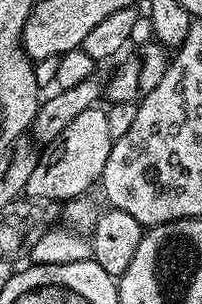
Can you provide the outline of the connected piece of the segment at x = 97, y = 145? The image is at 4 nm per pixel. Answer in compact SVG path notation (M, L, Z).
M94 106L83 110L83 114L71 118L71 123L63 130L63 134L59 134L59 138L44 145L31 178L27 178L24 195L32 199L53 199L60 202L84 197L89 192L88 188L100 181L112 145L105 108Z

